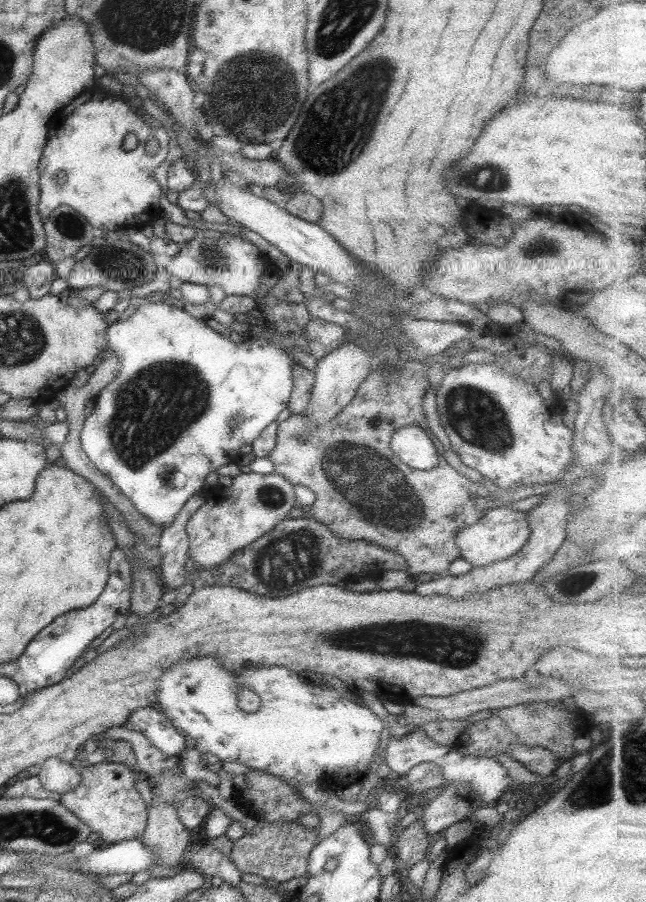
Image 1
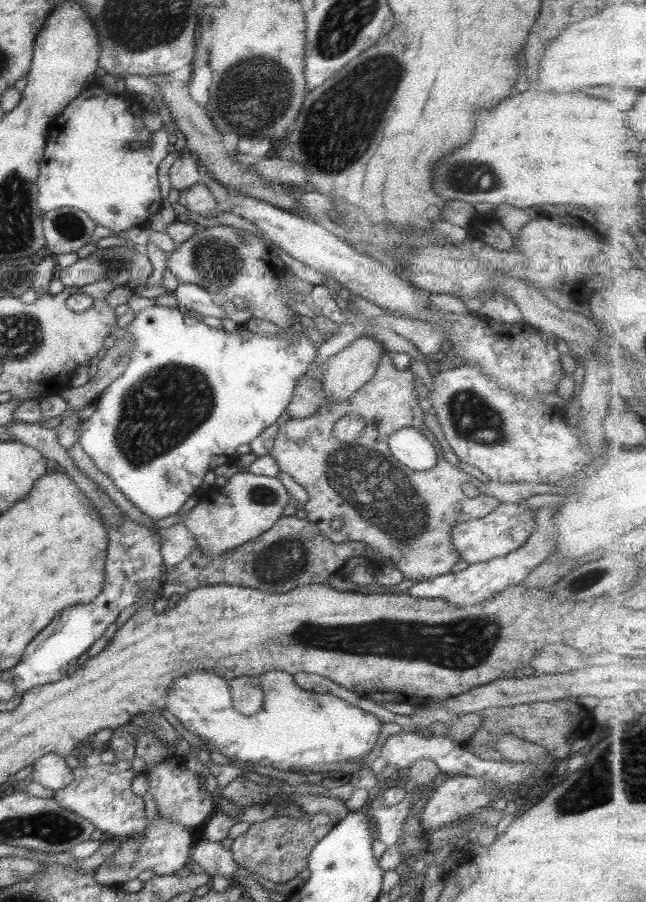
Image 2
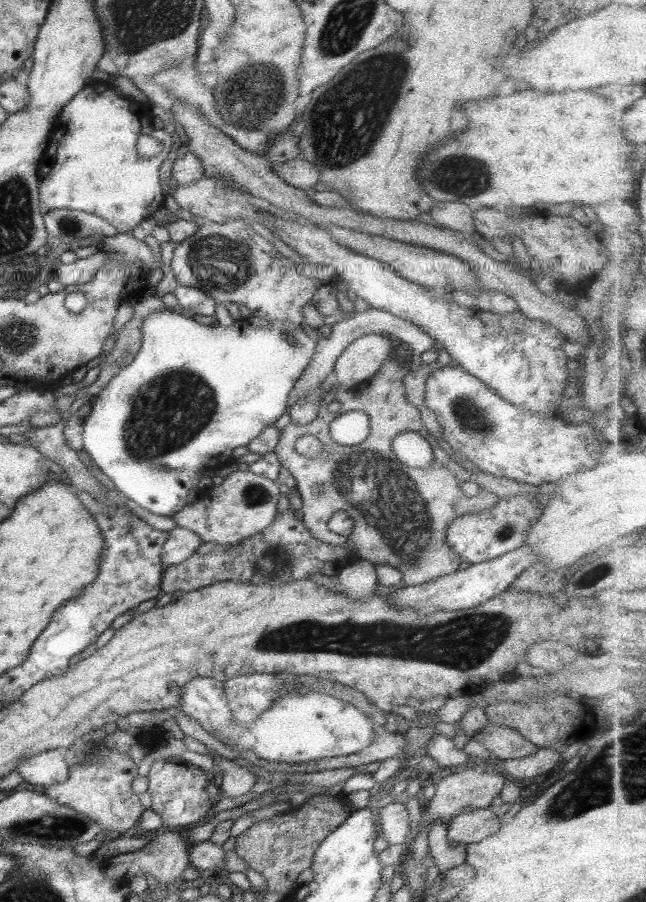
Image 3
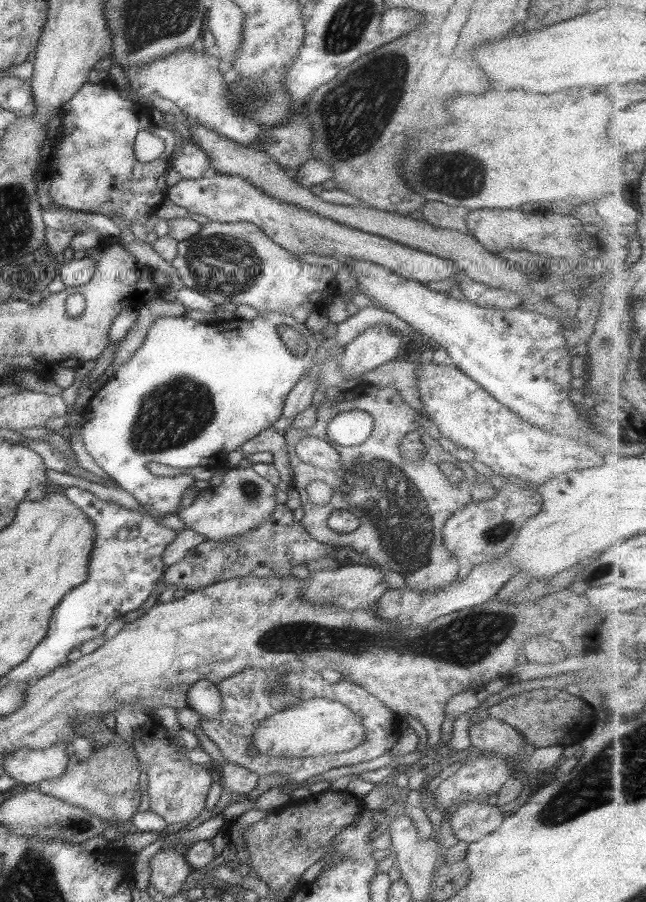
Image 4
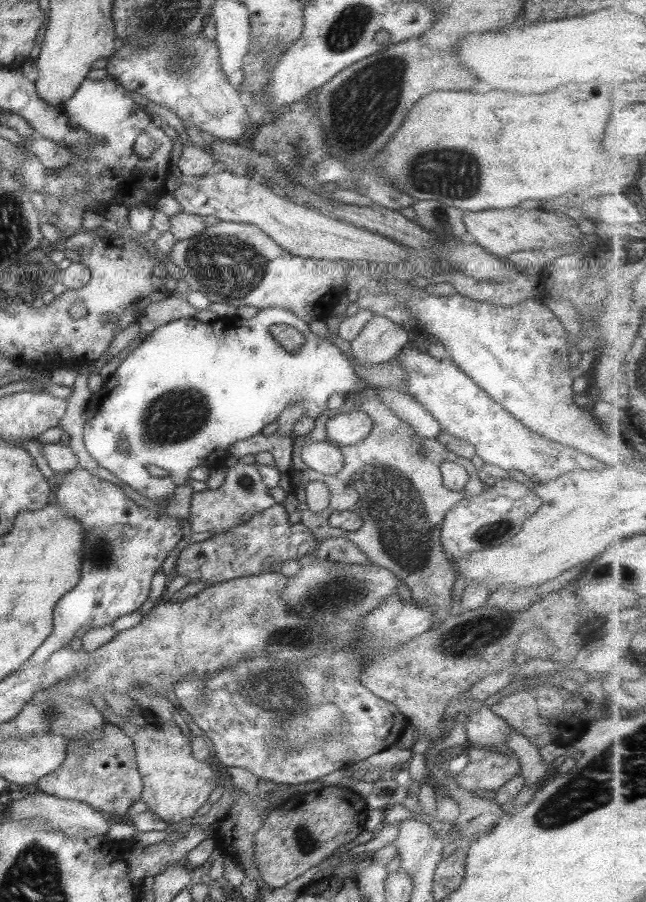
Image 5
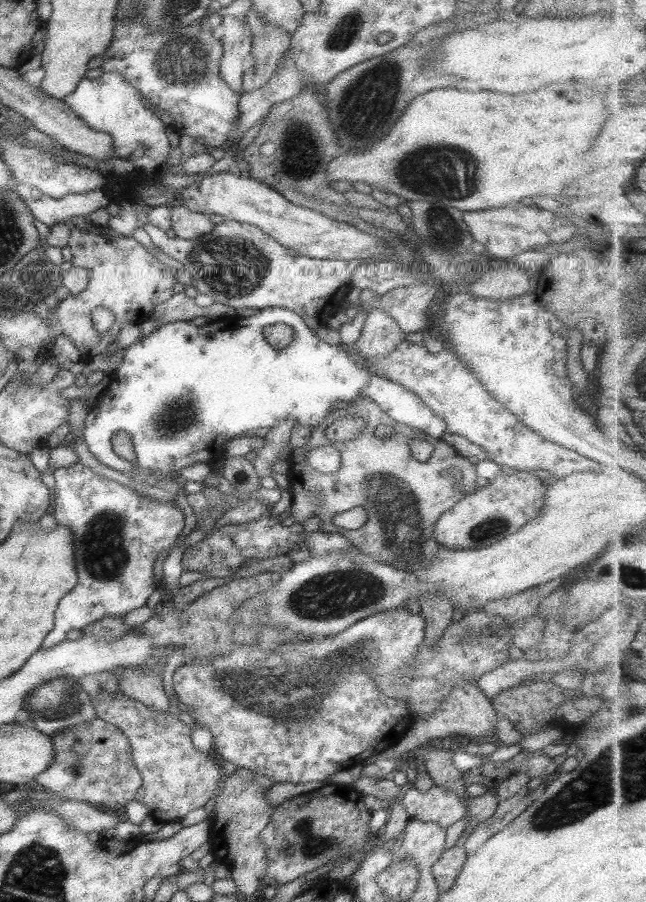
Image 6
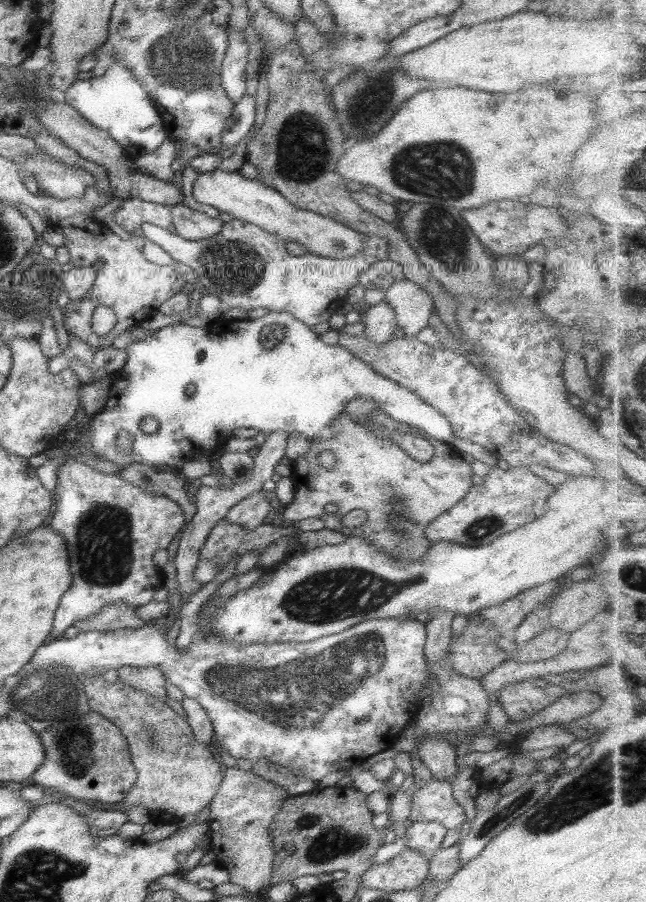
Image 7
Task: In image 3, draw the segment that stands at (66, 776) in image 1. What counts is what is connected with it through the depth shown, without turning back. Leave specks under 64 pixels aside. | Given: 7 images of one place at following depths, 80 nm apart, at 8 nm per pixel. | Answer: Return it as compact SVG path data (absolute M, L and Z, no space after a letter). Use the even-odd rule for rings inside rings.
M62 750L41 752L16 766L15 772L27 784L40 787L59 784L68 775L68 766L63 760Z

